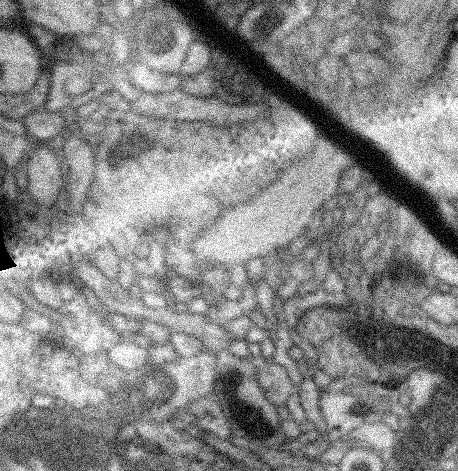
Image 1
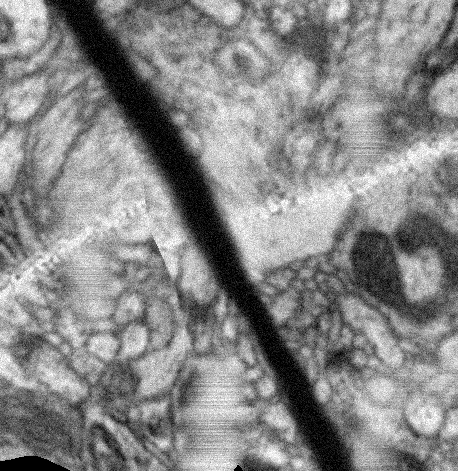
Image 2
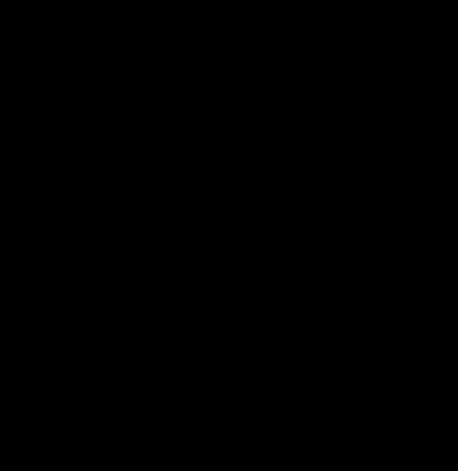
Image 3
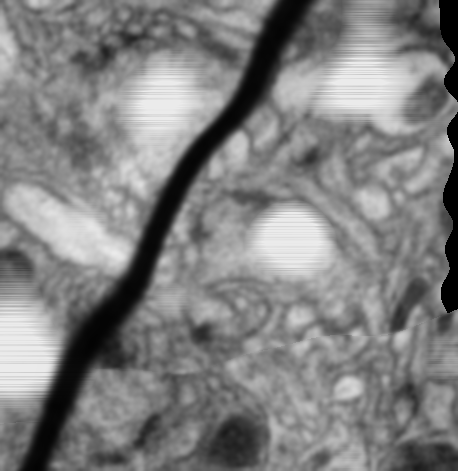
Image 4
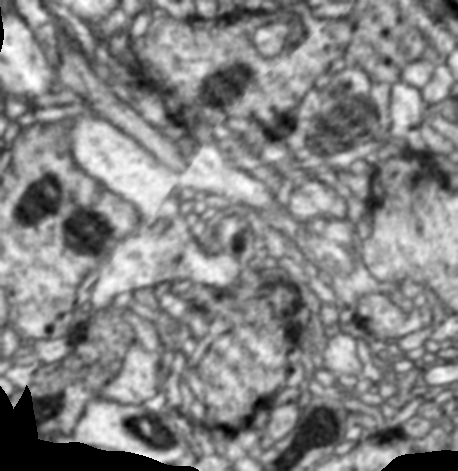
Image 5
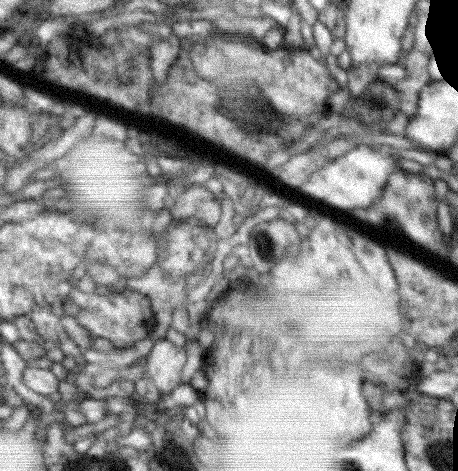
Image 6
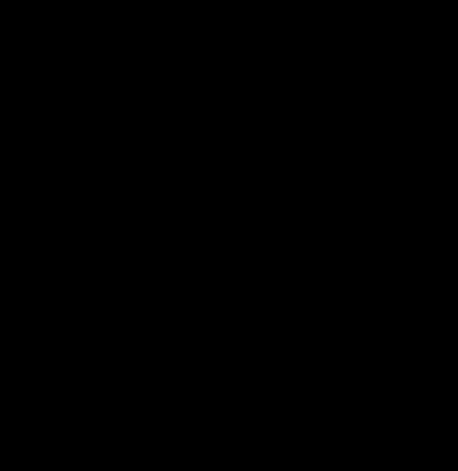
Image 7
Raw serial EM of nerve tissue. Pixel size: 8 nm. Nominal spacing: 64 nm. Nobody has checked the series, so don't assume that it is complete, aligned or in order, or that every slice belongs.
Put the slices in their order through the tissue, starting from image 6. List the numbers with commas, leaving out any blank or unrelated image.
6, 5, 4, 2, 1

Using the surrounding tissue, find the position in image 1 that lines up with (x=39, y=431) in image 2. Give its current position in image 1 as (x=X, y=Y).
(x=55, y=452)

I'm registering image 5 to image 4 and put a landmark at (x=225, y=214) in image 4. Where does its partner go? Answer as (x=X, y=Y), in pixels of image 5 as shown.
(x=395, y=174)

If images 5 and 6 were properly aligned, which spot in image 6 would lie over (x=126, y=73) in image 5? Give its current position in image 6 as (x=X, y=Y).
(x=335, y=111)

